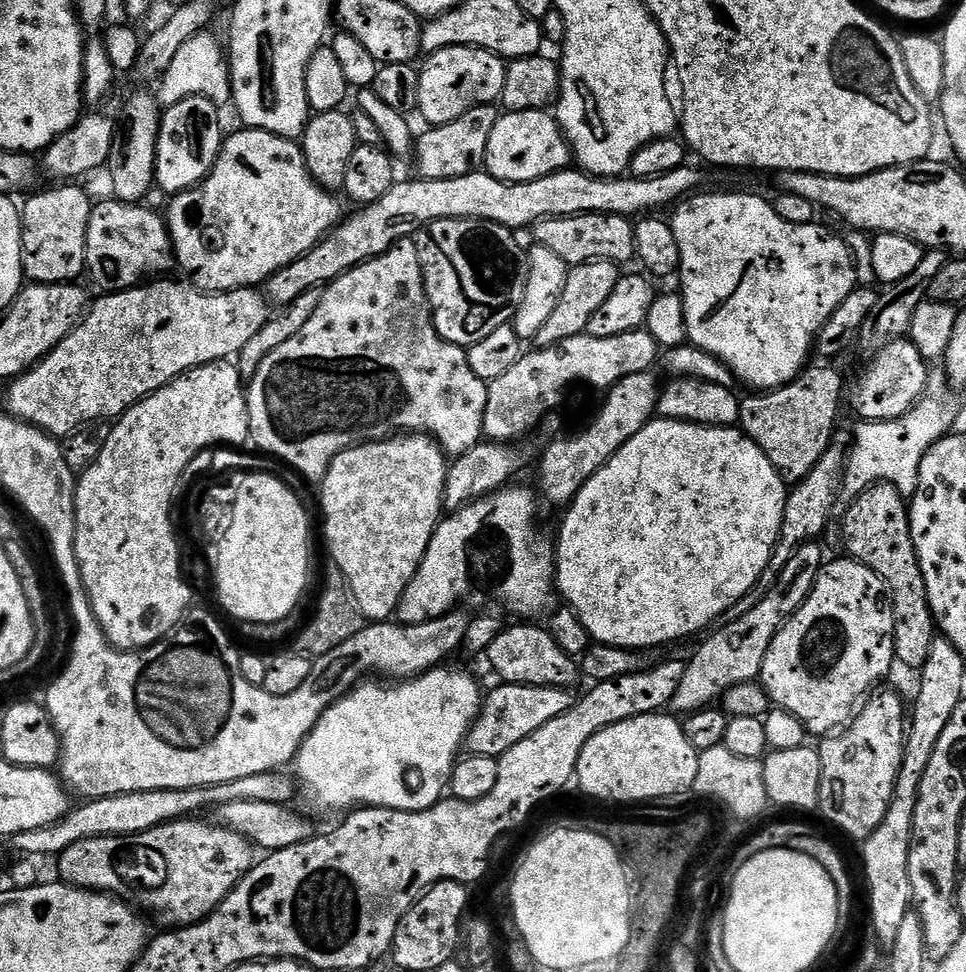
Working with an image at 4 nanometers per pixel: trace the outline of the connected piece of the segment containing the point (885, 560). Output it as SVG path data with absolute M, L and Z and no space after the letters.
M881 482L864 489L849 504L852 505L844 516L844 548L848 551L845 553L883 578L888 588L888 598L892 602L894 650L897 661L901 665L904 663L908 668L919 670L924 667L926 658L930 658L930 646L938 635L938 629L932 621L932 611L926 594L926 578L922 578L922 566L918 562L918 554L914 550L914 538L910 534L909 501L894 485Z

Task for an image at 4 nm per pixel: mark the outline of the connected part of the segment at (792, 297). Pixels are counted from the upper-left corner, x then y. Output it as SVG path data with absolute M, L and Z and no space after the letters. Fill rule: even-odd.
M712 192L709 196L700 195L693 195L687 202L677 203L674 208L676 213L670 216L674 238L678 238L680 251L678 281L680 280L679 291L684 301L688 340L697 344L702 350L717 356L734 373L737 381L741 385L745 384L748 390L781 388L783 384L788 384L804 371L809 363L808 355L813 355L816 336L822 330L822 326L832 317L834 310L838 310L840 303L851 292L856 291L858 281L856 281L856 264L852 261L852 252L842 237L835 236L828 228L823 228L820 222L810 224L786 222L786 218L778 215L775 207L769 201L767 204L760 196L747 196L744 192Z

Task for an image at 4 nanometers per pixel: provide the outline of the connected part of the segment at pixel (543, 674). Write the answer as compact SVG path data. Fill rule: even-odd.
M516 622L513 626L505 627L494 642L490 642L486 653L488 664L500 675L499 679L506 684L529 684L530 686L550 686L551 688L573 687L578 678L578 664L571 656L567 656L554 642L547 627L535 628L532 622Z

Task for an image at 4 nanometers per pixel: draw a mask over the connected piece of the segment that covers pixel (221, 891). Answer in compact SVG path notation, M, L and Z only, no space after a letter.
M185 818L183 820L170 820L167 824L160 824L156 828L151 828L145 832L139 832L133 836L99 836L98 838L86 838L74 842L74 846L70 846L64 852L60 853L58 863L60 863L60 876L59 879L63 883L71 884L73 888L86 888L89 890L99 890L109 894L115 894L133 905L139 906L141 909L149 908L152 912L157 912L160 916L165 916L169 920L169 925L183 926L185 924L196 924L199 920L205 920L224 899L230 895L236 888L236 884L249 870L252 869L254 857L254 845L251 840L248 840L242 834L238 834L229 828L223 828L222 825L217 823L200 820L204 818Z

